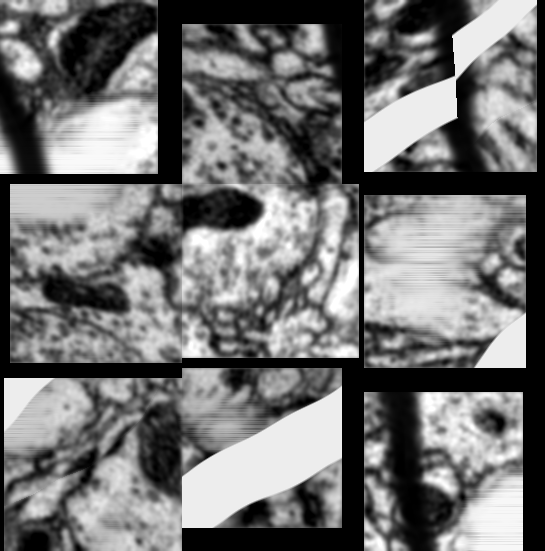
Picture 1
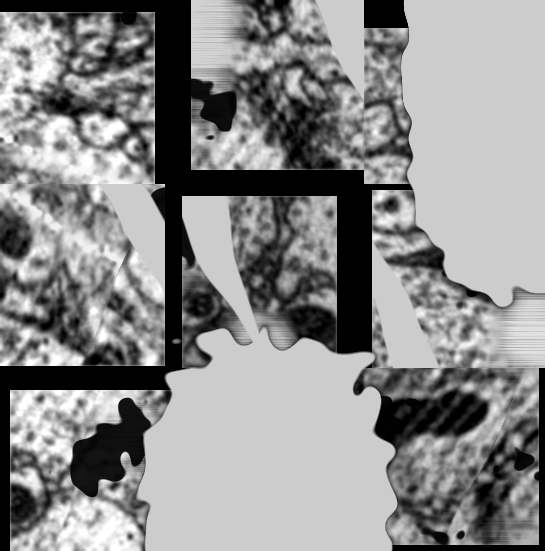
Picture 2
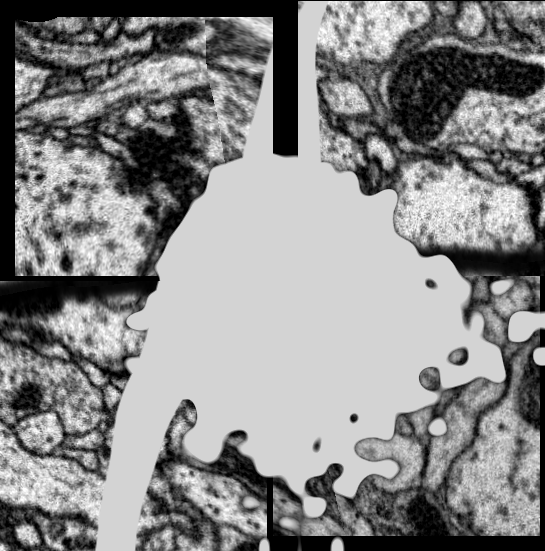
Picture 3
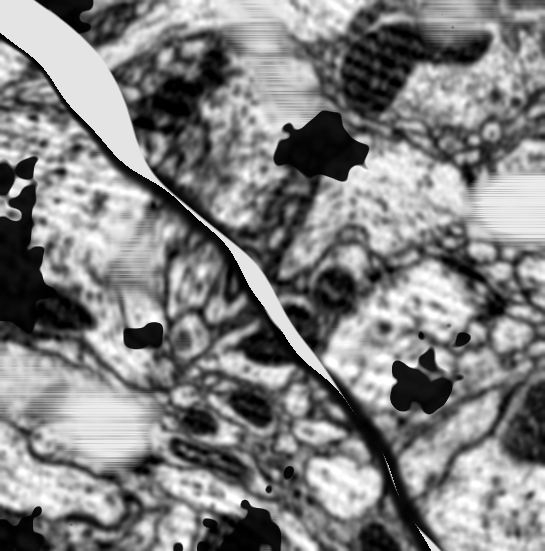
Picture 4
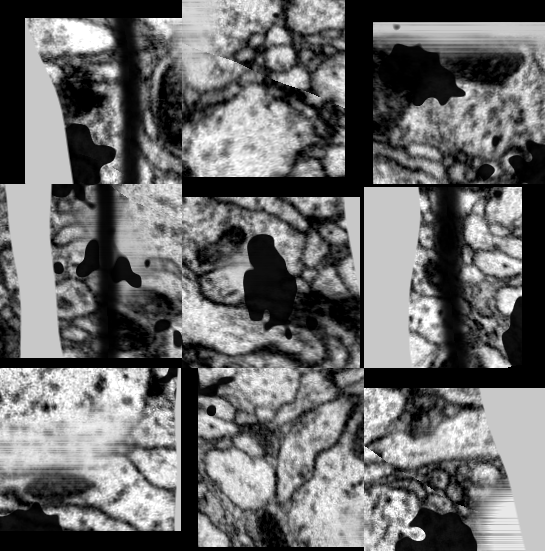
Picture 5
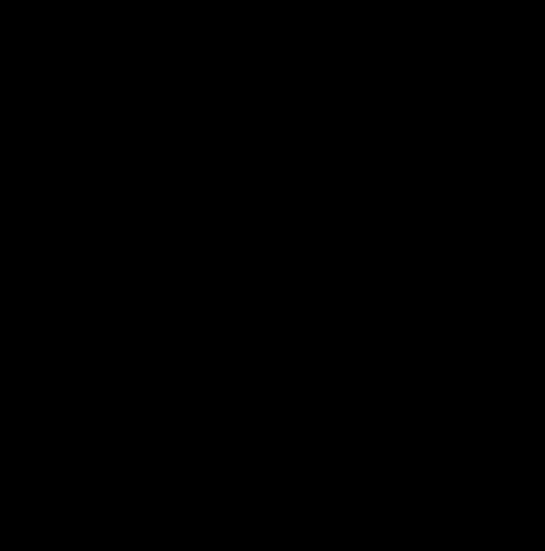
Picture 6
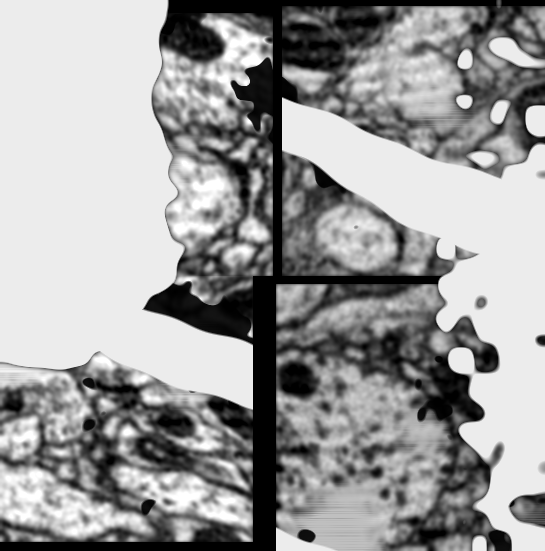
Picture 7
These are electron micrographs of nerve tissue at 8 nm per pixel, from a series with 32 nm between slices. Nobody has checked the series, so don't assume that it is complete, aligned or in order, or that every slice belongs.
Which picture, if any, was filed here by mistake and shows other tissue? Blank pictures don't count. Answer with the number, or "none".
none

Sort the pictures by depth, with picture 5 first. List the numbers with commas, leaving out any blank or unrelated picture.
5, 4, 3, 7, 2, 1

